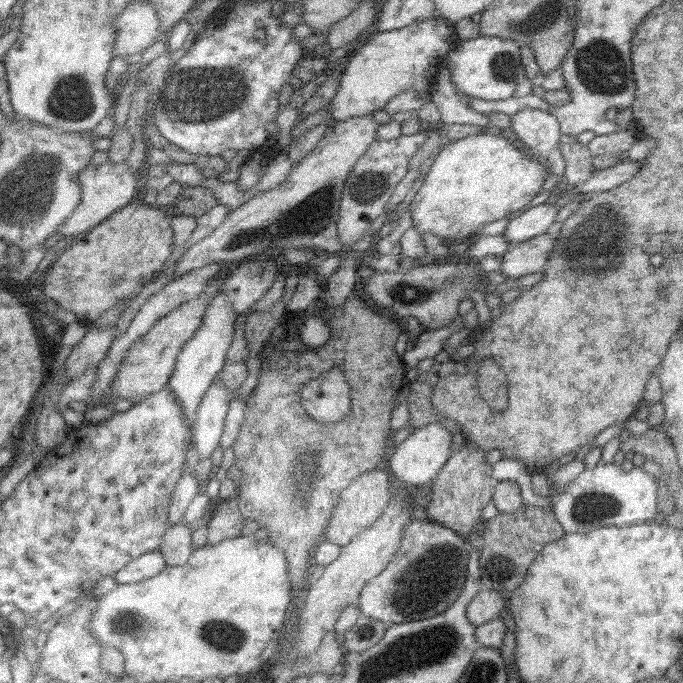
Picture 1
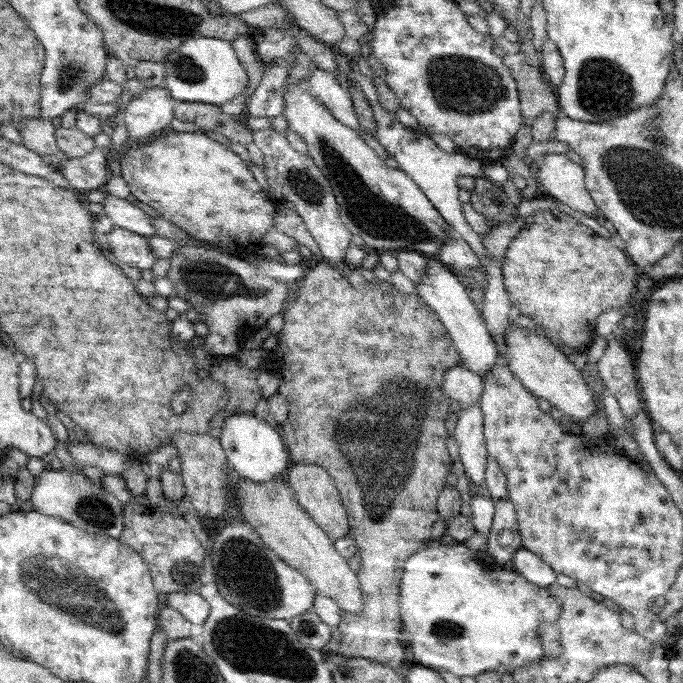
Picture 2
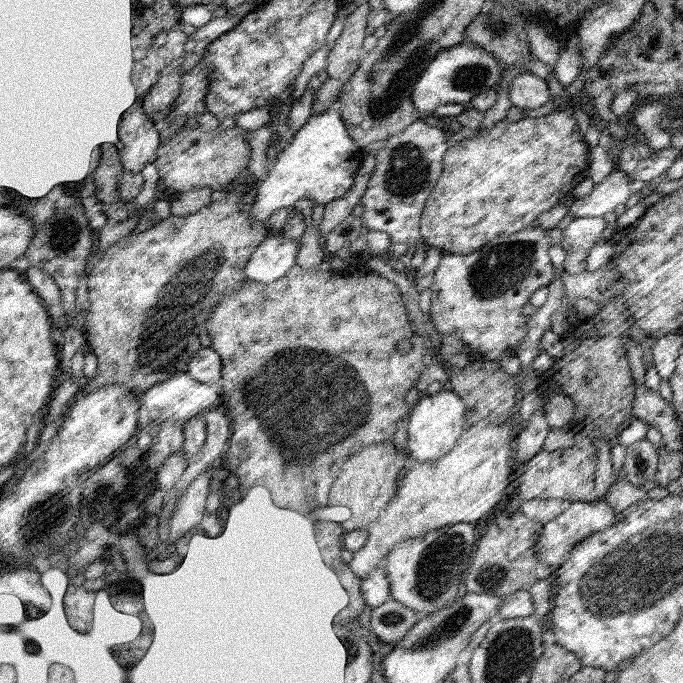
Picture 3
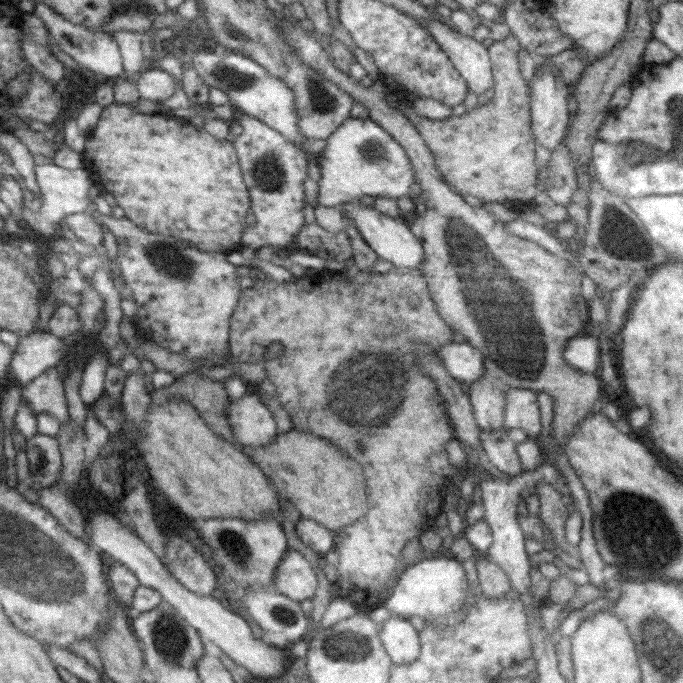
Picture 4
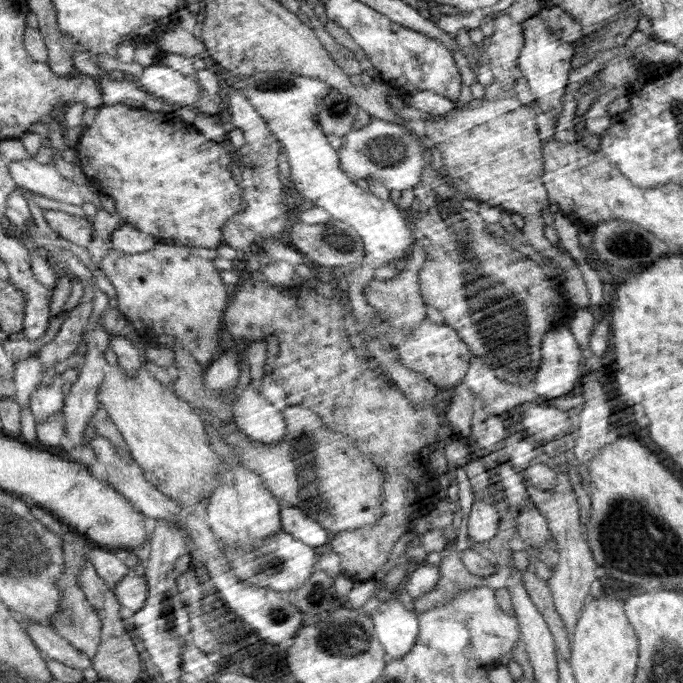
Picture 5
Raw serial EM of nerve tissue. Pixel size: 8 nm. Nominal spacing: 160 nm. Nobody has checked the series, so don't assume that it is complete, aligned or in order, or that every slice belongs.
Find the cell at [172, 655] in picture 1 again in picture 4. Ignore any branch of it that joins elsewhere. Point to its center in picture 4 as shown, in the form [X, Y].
[432, 588]

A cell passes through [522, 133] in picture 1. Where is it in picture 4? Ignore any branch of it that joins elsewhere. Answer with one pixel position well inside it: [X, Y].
[154, 85]

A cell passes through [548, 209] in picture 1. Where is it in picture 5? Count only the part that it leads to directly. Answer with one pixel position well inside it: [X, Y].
[46, 180]

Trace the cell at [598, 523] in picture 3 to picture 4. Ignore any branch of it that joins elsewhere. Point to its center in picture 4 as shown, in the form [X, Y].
[235, 636]

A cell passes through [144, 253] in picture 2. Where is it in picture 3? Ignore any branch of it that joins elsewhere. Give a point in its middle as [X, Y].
[581, 234]

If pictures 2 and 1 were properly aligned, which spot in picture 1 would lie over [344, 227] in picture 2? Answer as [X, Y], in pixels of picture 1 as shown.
[338, 227]

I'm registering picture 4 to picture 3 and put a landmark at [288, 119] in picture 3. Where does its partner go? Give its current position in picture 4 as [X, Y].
[394, 119]

